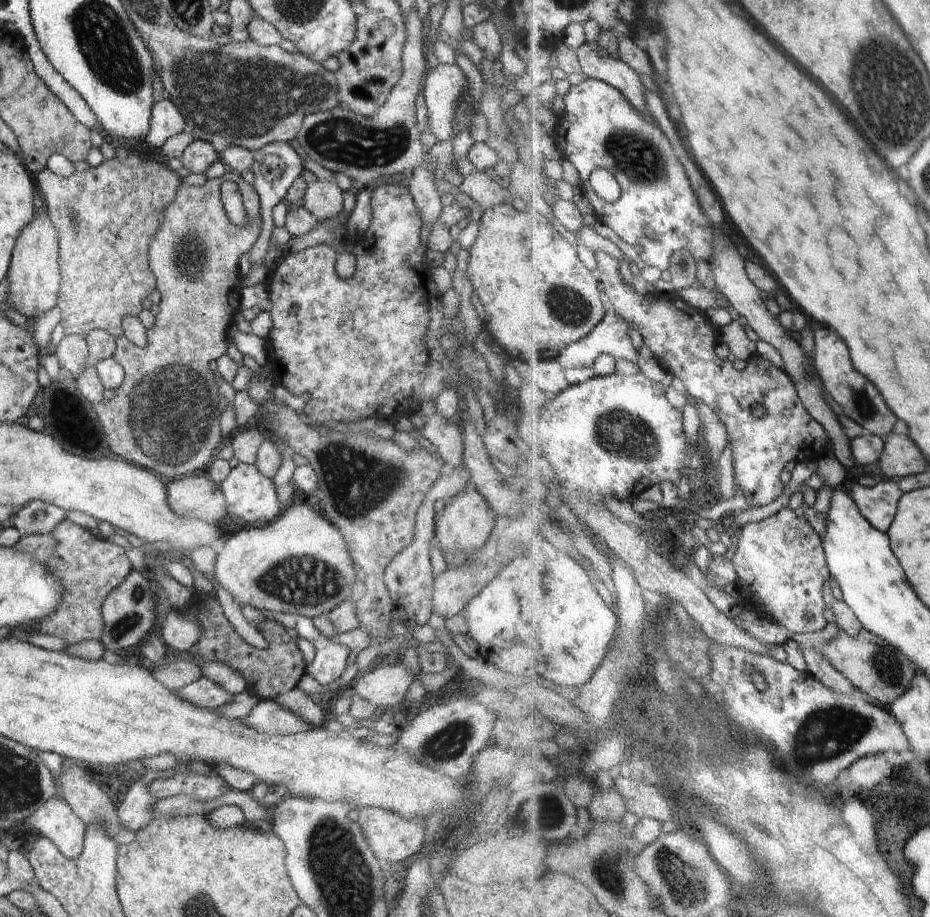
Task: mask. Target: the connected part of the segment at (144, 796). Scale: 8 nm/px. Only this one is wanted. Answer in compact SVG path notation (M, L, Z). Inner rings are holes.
M137 779L132 788L126 791L122 804L117 809L118 822L122 829L138 832L150 821L151 811L149 808L156 802L155 798L148 793L148 789Z

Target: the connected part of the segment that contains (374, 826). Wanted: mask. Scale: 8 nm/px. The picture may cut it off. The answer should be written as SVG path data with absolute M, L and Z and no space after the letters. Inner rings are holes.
M364 807L358 809L358 812L359 817L356 822L365 834L372 852L385 864L388 865L393 861L406 860L412 854L422 850L426 819L419 819L418 817L403 819L397 812L376 807Z

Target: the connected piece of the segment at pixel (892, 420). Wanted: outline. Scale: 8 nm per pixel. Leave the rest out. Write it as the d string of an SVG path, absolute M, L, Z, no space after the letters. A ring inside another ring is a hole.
M822 328L816 334L816 340L818 340L818 352L816 352L815 368L826 391L843 407L846 416L852 418L871 433L880 435L885 439L888 438L898 424L898 416L886 404L884 396L874 386L874 382L868 380L866 376L862 376L854 368L850 348L842 340L842 336L838 332L834 332L832 328Z

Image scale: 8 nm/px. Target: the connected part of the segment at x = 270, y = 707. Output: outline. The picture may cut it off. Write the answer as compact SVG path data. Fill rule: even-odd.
M260 699L250 714L241 720L241 723L259 733L282 736L303 733L311 729L311 726L303 718L291 710L285 709L274 699Z

